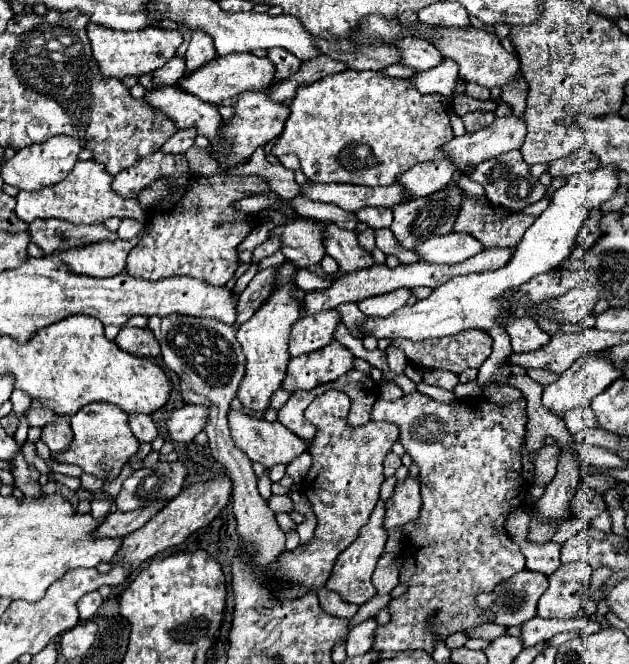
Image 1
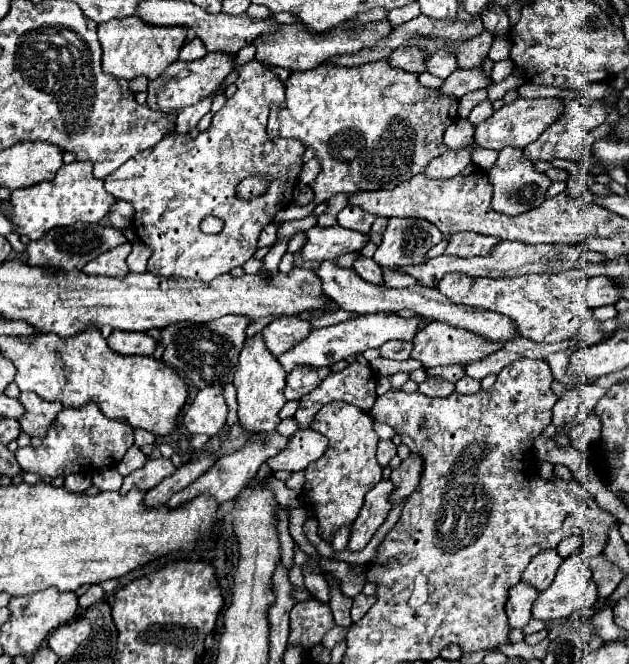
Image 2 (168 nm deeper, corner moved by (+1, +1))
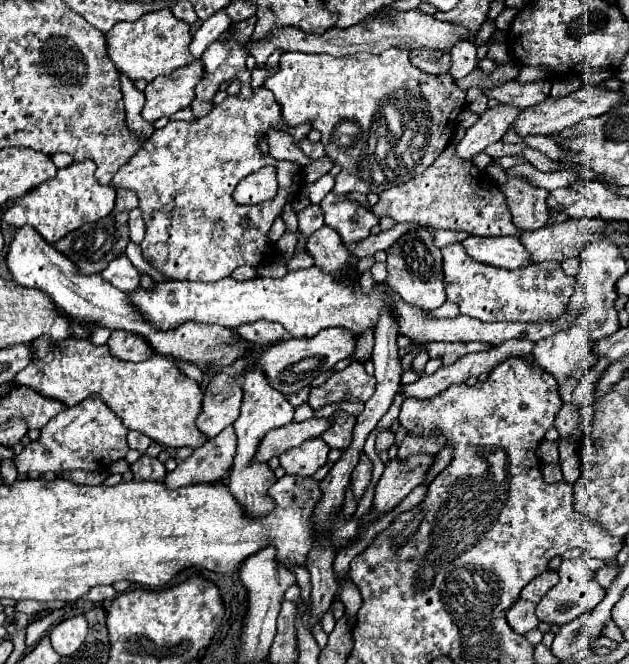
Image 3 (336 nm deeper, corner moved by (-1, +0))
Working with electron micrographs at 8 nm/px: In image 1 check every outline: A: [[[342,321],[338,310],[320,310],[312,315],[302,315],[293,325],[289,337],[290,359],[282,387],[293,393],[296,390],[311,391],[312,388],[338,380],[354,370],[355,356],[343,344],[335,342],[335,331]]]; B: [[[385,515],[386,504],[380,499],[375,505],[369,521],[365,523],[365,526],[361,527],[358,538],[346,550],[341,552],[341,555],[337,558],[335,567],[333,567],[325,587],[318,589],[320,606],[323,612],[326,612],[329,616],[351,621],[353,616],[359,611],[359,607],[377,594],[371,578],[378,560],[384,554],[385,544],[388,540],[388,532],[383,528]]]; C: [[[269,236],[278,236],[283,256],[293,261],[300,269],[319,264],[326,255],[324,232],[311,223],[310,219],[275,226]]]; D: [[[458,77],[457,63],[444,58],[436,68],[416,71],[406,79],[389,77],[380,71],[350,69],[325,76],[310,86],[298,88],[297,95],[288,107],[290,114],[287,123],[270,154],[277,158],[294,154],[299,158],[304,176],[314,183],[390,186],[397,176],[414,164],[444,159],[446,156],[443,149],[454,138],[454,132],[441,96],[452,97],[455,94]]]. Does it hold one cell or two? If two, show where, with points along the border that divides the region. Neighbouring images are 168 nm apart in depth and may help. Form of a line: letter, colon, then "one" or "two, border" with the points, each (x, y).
A: two, border (334, 341), (314, 351), (290, 357)
B: two, border (324, 588), (335, 591), (346, 601), (360, 606)
C: one
D: two, border (406, 79), (405, 82), (409, 87), (415, 87), (423, 93), (438, 93), (441, 95)

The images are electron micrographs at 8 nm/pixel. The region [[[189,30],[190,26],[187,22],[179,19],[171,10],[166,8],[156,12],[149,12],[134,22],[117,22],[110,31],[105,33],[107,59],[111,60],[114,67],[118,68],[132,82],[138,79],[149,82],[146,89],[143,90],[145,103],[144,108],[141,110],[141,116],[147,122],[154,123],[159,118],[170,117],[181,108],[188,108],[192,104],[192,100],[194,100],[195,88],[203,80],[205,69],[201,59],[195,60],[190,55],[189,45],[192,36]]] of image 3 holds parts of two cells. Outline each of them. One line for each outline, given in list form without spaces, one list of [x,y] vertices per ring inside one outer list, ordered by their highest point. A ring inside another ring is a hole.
[[[168,8],[149,12],[134,22],[120,21],[114,24],[106,36],[107,59],[129,80],[152,82],[157,76],[170,76],[177,68],[194,61],[189,45],[192,40],[190,26]]]
[[[201,59],[177,68],[170,76],[157,76],[146,85],[144,108],[141,116],[147,122],[170,117],[181,108],[188,108],[195,97],[195,88],[205,75]]]

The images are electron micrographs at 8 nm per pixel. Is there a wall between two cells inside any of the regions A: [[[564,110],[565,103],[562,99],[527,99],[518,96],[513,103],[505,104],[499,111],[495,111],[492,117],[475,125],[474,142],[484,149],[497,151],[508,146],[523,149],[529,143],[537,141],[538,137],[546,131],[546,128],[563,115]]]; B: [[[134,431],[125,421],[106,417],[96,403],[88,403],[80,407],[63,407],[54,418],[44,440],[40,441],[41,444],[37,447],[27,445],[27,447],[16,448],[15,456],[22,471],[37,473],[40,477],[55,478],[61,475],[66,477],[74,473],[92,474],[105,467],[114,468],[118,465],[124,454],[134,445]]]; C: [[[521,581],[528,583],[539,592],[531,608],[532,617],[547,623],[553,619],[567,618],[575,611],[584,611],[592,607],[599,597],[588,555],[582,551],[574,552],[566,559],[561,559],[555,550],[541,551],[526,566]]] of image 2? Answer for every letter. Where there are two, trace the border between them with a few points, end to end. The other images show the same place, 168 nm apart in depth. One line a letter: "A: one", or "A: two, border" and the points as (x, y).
A: one
B: one
C: two, border (563, 559), (549, 585), (539, 592)

